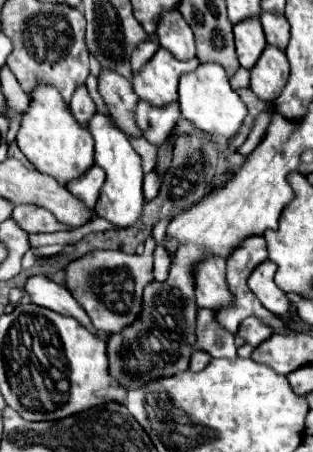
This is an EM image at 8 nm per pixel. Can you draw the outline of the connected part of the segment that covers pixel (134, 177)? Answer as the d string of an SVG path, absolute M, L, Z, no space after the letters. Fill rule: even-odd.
M95 113L91 121L87 123L93 139L95 139L95 165L99 165L105 171L105 183L101 187L99 197L109 197L109 201L121 201L117 191L125 191L125 227L131 227L141 211L143 211L143 169L141 169L141 157L131 147L127 135L119 131L111 119L103 113Z

